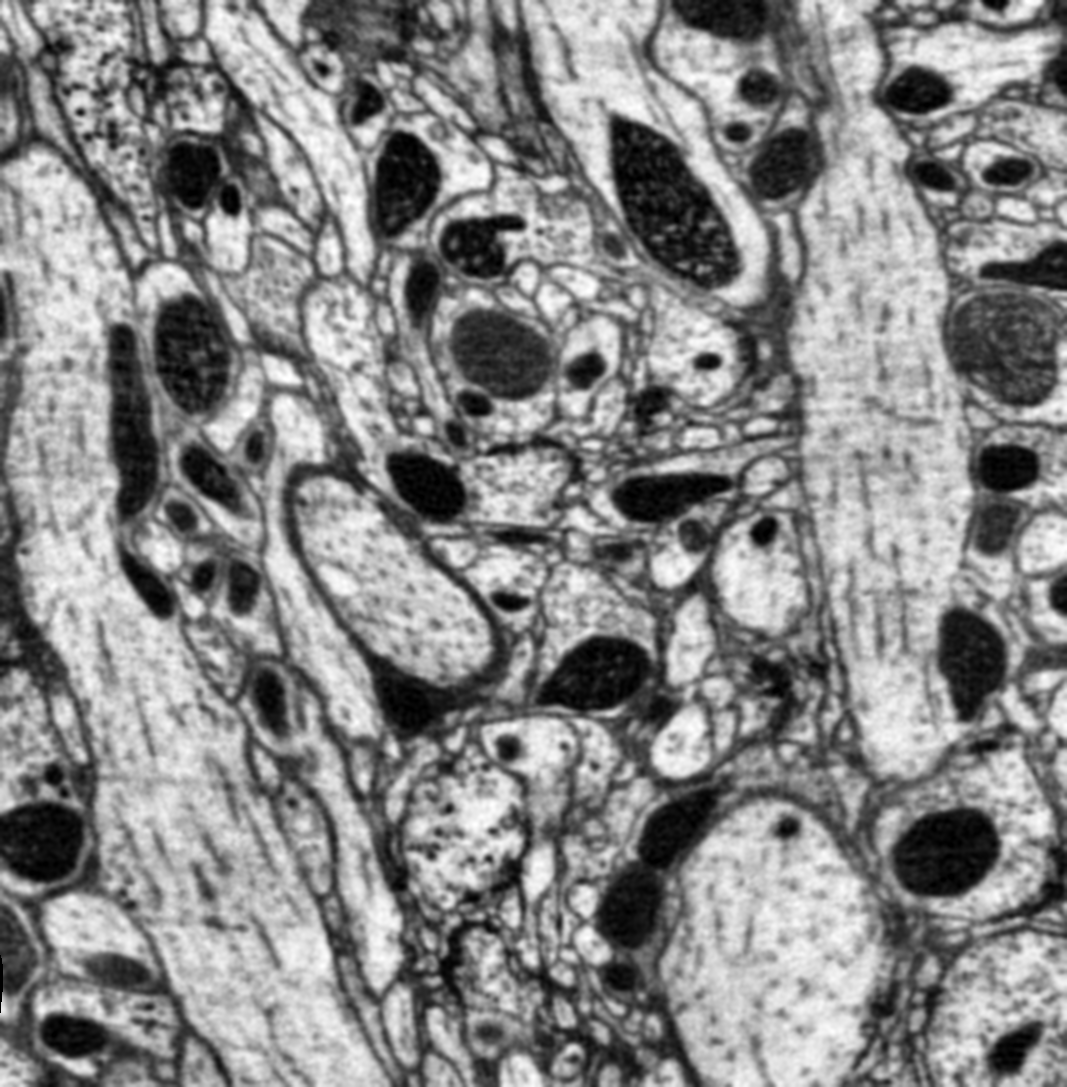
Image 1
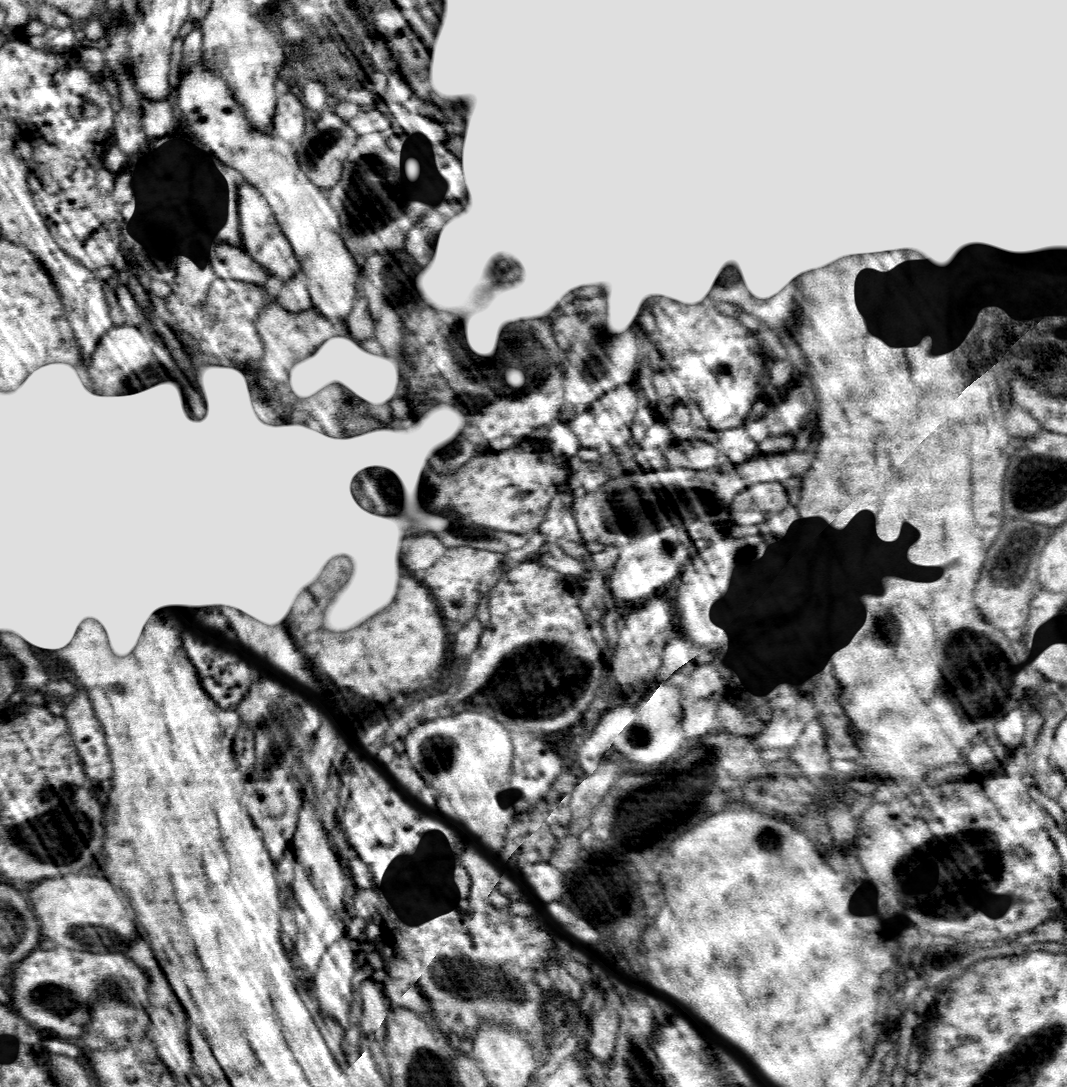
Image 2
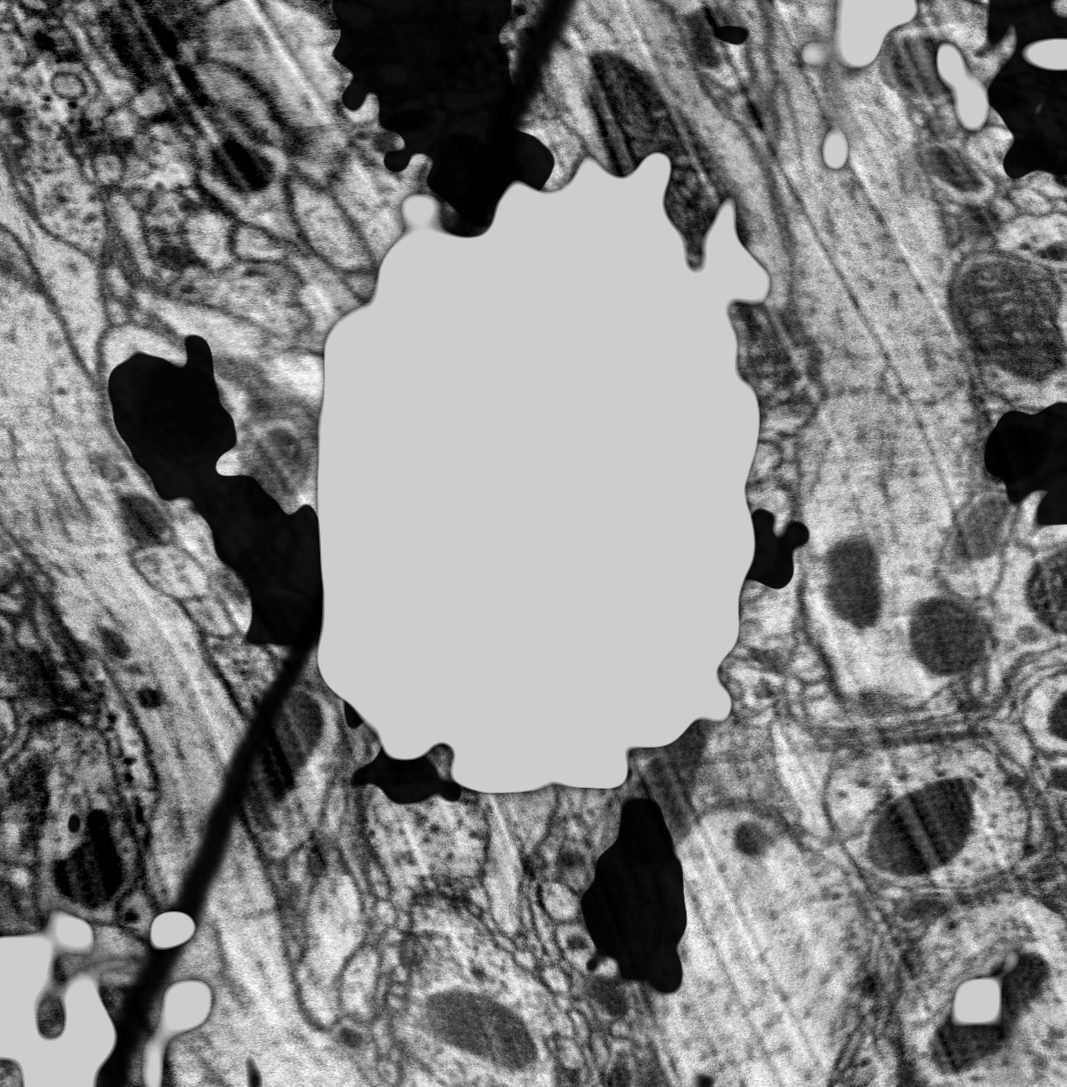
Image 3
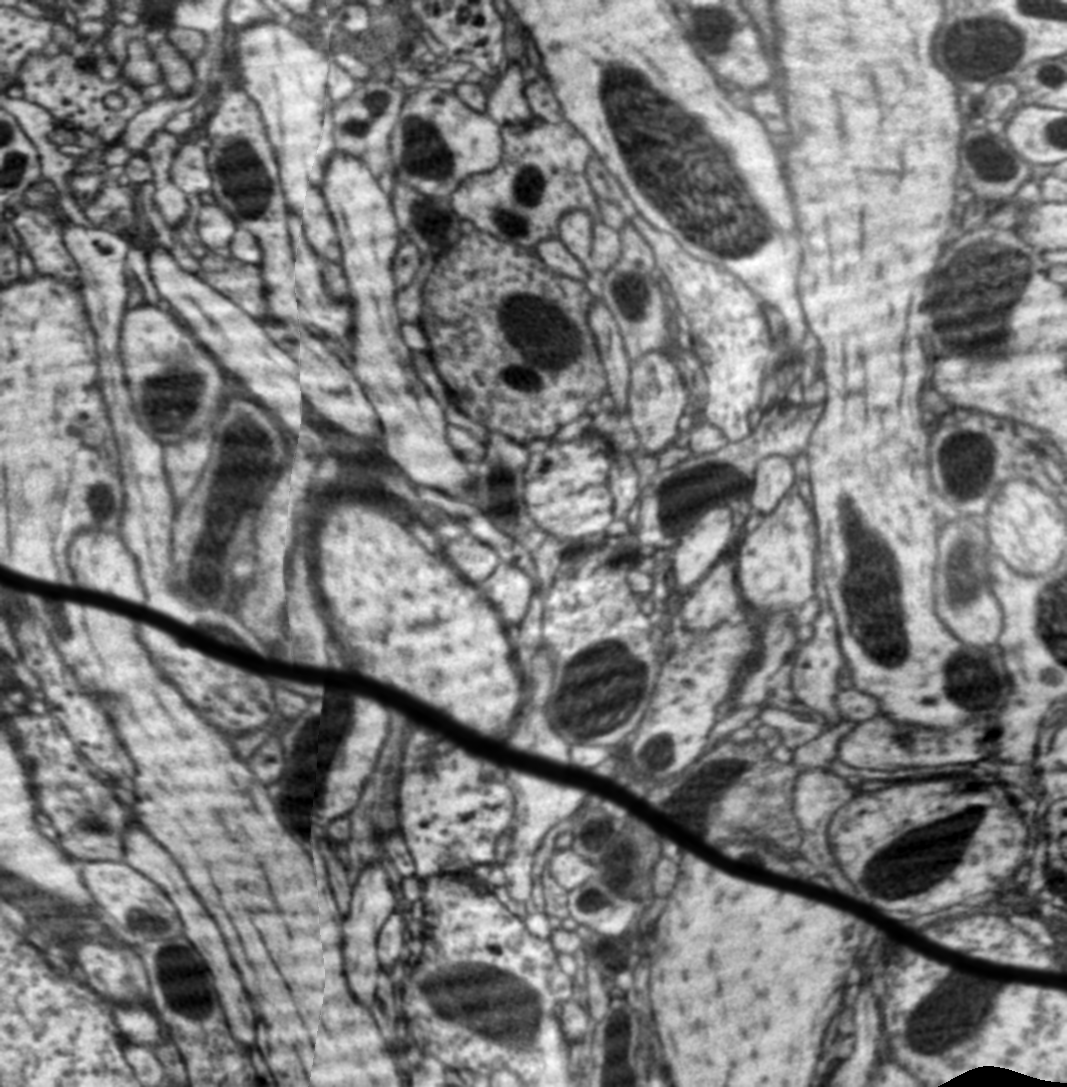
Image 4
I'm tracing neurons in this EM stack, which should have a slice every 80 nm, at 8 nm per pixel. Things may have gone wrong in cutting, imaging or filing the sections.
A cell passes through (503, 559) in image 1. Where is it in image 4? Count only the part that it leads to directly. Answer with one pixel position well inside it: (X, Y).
(513, 593)

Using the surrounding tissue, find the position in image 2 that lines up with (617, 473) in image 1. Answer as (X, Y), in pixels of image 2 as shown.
(610, 484)

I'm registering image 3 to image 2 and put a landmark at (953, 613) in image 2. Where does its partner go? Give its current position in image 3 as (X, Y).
(927, 580)

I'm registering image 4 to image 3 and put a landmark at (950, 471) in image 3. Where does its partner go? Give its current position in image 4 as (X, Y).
(919, 490)

